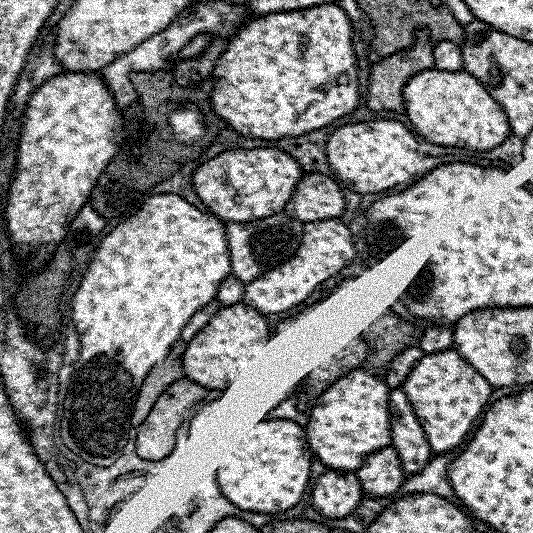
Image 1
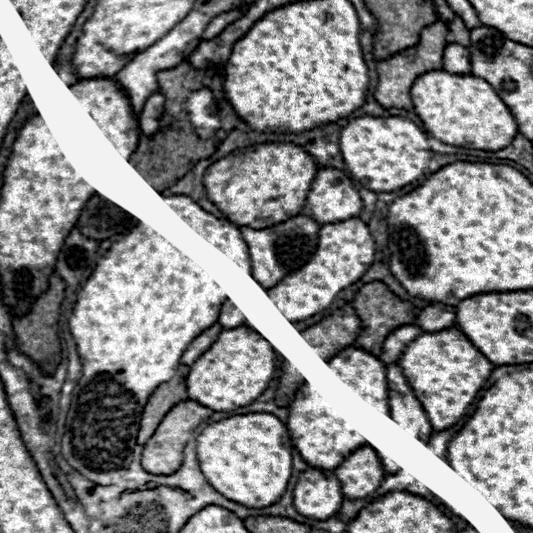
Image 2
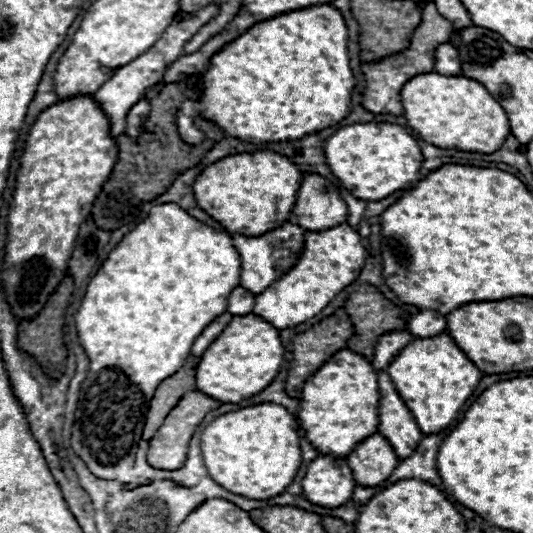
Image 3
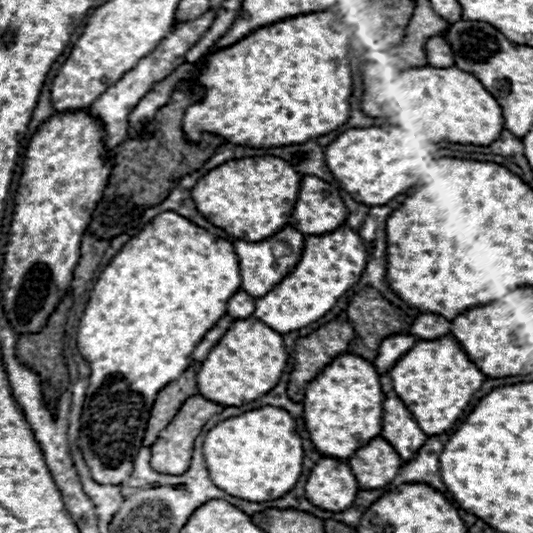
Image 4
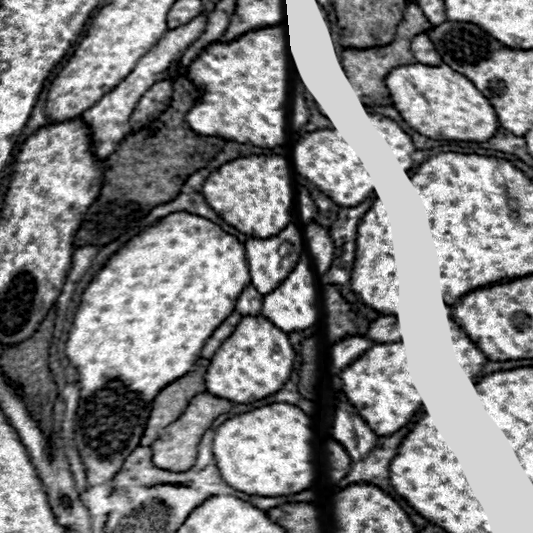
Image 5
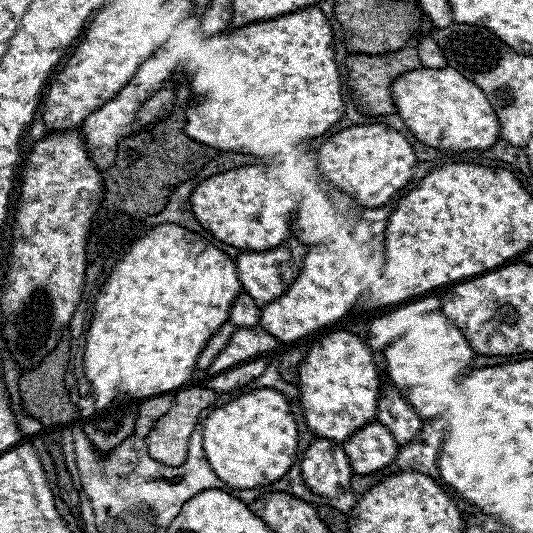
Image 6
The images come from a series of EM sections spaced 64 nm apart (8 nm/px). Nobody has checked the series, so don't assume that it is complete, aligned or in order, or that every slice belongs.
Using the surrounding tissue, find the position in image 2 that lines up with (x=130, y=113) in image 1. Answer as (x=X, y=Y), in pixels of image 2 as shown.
(x=151, y=108)

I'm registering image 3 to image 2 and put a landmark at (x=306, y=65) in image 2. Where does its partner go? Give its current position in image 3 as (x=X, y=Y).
(x=293, y=76)

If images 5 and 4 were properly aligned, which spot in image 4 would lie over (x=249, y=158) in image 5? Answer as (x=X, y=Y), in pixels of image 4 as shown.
(x=240, y=160)

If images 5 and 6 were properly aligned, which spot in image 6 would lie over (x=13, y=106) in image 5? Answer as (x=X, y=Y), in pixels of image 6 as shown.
(x=18, y=108)

